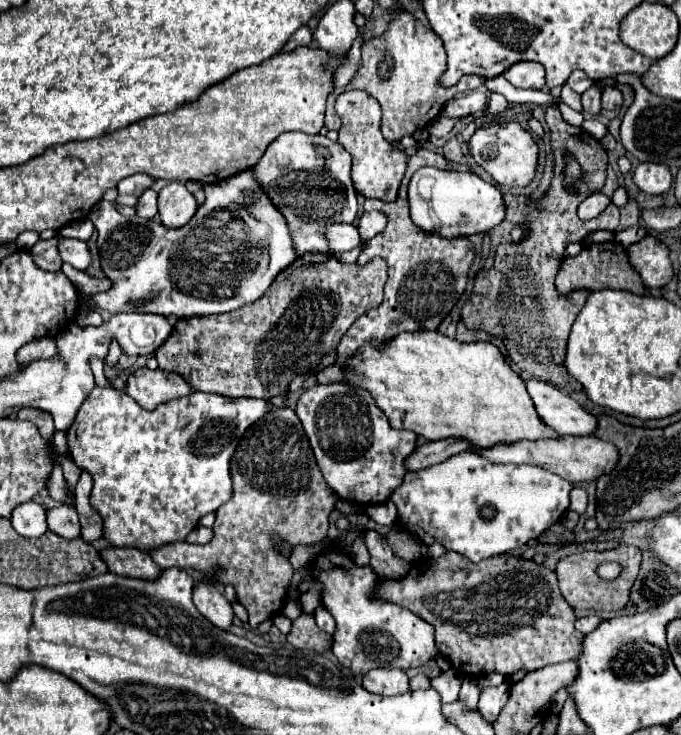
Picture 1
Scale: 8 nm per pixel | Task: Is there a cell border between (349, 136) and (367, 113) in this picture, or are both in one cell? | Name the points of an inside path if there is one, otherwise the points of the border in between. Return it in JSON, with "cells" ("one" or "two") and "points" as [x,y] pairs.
{"cells":"one","points":[[354,123]]}

